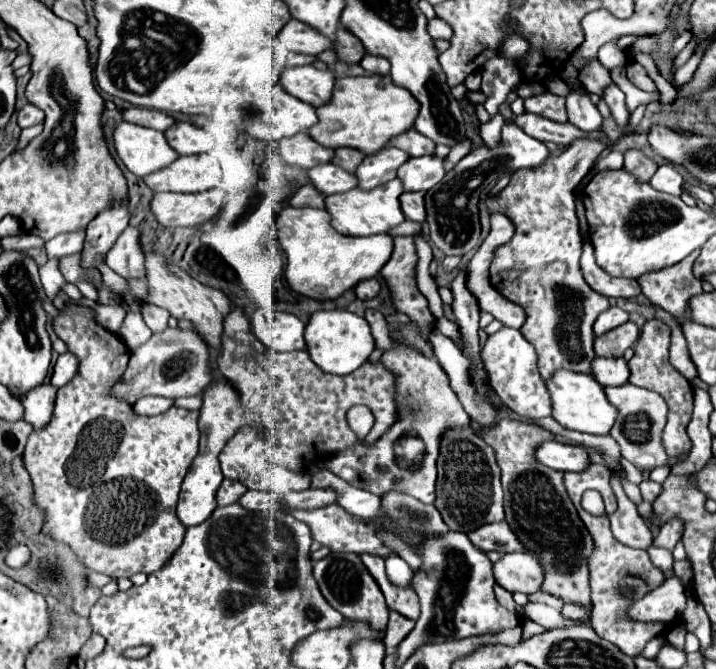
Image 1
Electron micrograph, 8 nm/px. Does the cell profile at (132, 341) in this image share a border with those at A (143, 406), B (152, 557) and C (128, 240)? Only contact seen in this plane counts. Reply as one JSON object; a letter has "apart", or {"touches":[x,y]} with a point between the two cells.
{"A":"apart","B":{"touches":[124,342]},"C":"apart"}

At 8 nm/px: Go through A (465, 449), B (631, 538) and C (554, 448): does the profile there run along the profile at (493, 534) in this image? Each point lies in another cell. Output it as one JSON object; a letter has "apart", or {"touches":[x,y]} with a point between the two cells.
{"A":{"touches":[485,524]},"B":"apart","C":"apart"}

